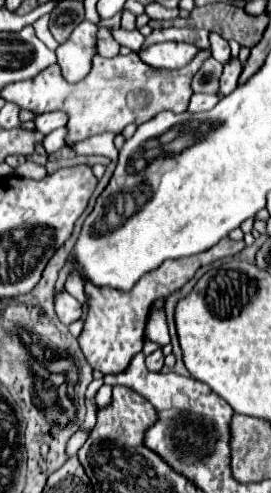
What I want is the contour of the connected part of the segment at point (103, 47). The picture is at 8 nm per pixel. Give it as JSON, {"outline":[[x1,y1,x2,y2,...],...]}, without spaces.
{"outline":[[100,27,98,31,98,53,102,57,116,57,120,53,120,45,112,39,112,31,108,27]]}

